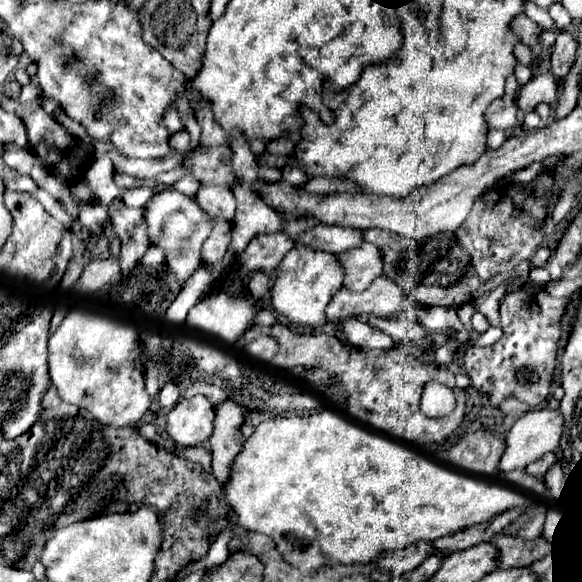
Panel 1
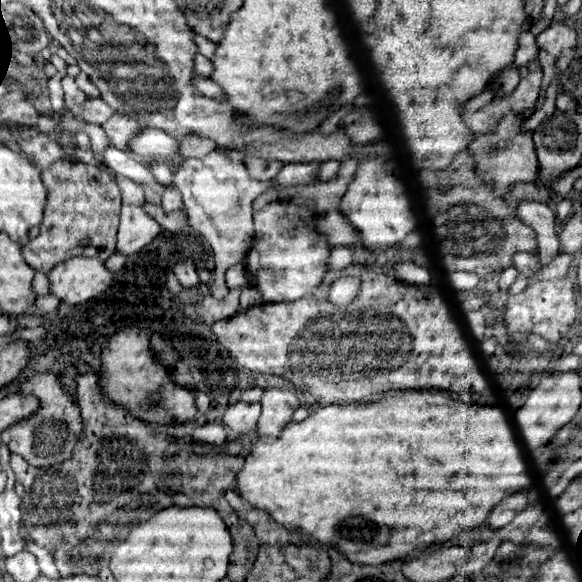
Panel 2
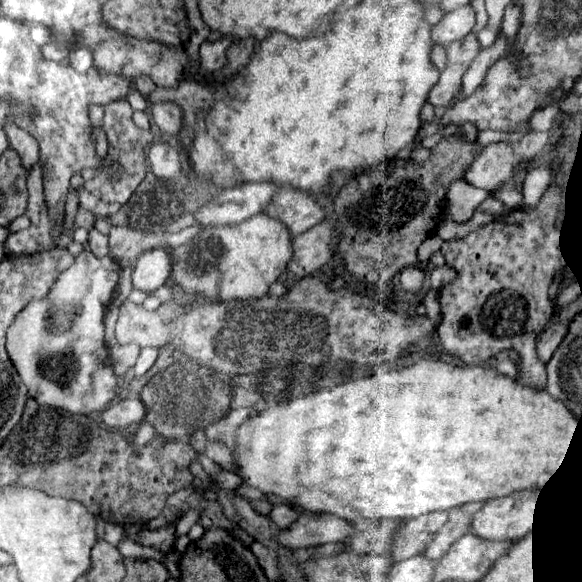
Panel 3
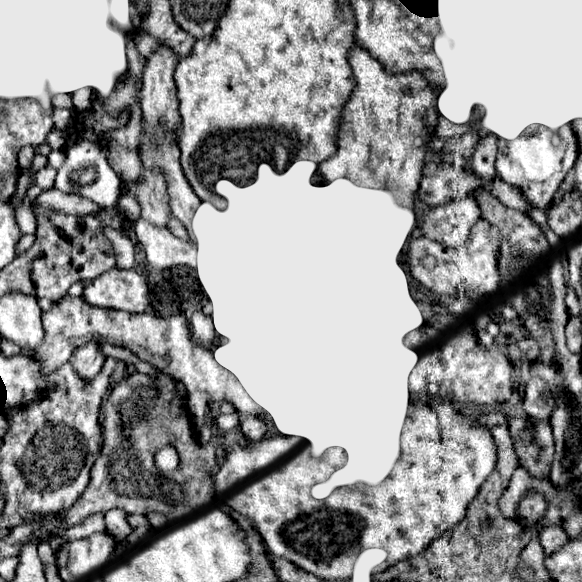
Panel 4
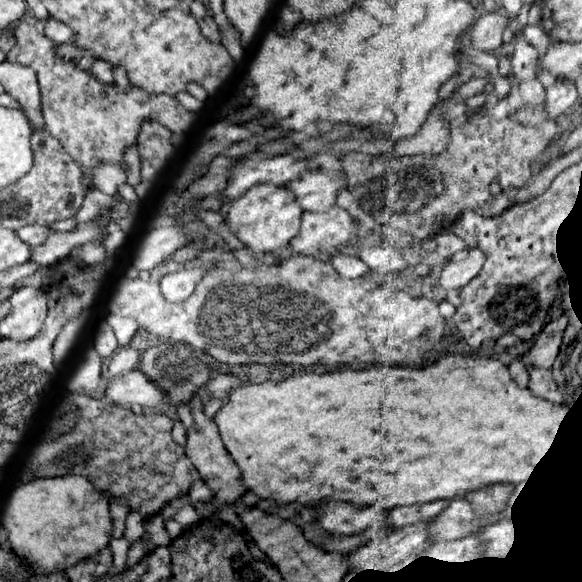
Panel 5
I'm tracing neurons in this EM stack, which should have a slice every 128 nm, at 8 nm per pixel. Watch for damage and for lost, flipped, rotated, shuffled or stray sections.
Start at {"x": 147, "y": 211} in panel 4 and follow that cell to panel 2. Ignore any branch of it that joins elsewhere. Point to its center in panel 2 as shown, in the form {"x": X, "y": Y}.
{"x": 194, "y": 147}

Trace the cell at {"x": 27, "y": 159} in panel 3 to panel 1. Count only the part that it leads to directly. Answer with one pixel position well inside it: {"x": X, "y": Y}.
{"x": 4, "y": 126}

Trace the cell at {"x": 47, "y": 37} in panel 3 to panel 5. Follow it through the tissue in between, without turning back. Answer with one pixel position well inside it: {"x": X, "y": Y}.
{"x": 62, "y": 34}

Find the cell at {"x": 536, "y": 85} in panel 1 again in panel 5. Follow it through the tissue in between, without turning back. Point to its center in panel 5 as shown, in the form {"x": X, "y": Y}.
{"x": 487, "y": 33}

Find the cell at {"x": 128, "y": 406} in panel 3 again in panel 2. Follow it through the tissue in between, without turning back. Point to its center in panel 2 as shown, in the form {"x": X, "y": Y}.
{"x": 243, "y": 417}

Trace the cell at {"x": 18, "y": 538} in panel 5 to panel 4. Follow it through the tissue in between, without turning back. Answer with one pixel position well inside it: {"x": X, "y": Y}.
{"x": 169, "y": 548}

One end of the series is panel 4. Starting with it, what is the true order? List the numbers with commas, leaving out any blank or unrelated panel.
4, 2, 1, 5, 3

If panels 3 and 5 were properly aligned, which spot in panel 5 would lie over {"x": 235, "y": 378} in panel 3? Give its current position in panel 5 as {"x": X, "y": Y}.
{"x": 232, "y": 360}

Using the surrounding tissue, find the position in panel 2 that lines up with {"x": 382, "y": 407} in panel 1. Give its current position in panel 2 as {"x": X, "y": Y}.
{"x": 451, "y": 349}

